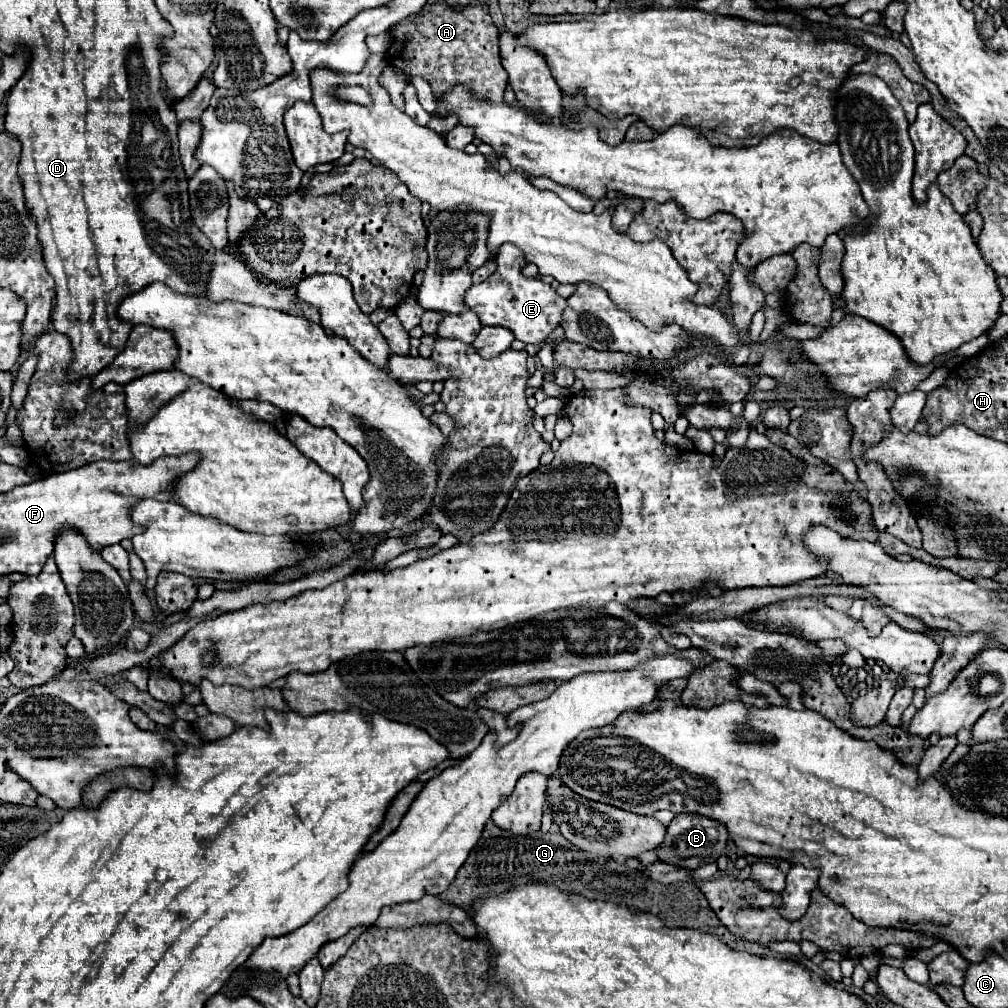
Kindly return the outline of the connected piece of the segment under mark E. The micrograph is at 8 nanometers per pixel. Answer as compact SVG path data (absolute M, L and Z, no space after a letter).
M501 245L501 261L497 265L497 271L489 277L489 281L483 281L479 285L471 285L465 293L465 305L475 311L481 319L483 325L501 325L501 327L507 327L515 333L515 337L523 343L539 343L543 341L557 325L559 325L559 317L563 313L563 305L565 305L565 299L559 297L555 293L555 289L547 283L543 283L541 279L529 279L529 277L523 277L521 275L521 267L525 265L527 261L523 261L523 253L519 253L519 249L515 249L515 245Z

